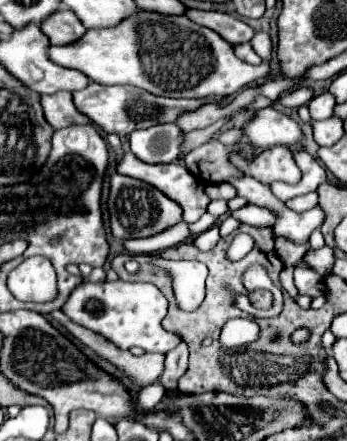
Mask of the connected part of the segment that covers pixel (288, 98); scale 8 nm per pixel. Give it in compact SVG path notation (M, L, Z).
M299 87L293 93L287 93L285 97L281 97L279 103L285 107L301 107L301 105L309 103L311 97L313 97L313 91L309 87Z

